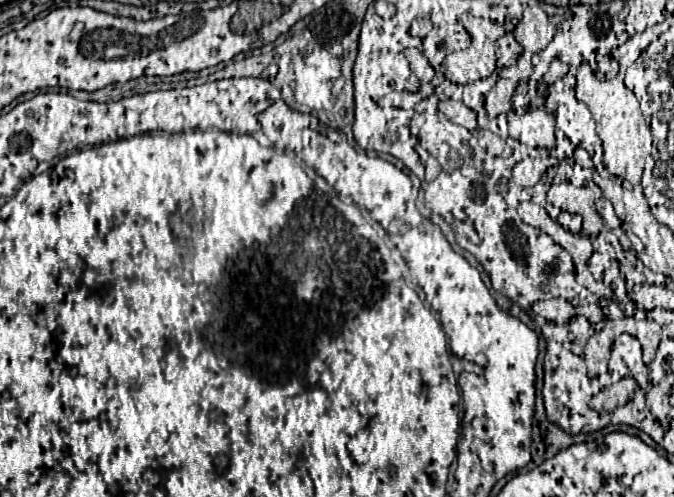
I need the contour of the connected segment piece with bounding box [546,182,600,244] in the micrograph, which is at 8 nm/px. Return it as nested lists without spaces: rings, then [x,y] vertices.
[[[568,182],[552,185],[547,192],[548,203],[567,211],[578,214],[583,219],[583,229],[586,232],[586,243],[591,243],[594,231],[599,231],[599,217],[592,212],[592,190],[588,186],[575,187]]]

